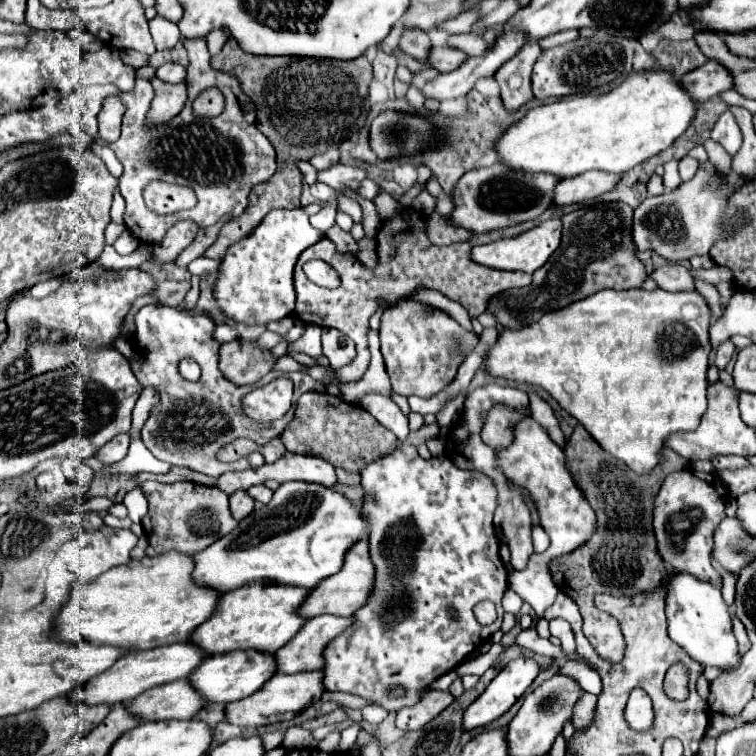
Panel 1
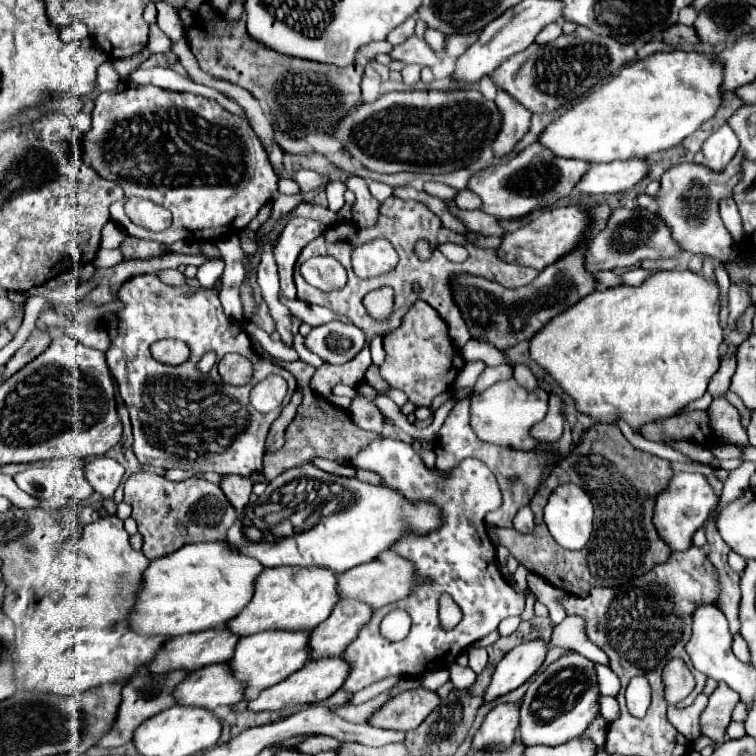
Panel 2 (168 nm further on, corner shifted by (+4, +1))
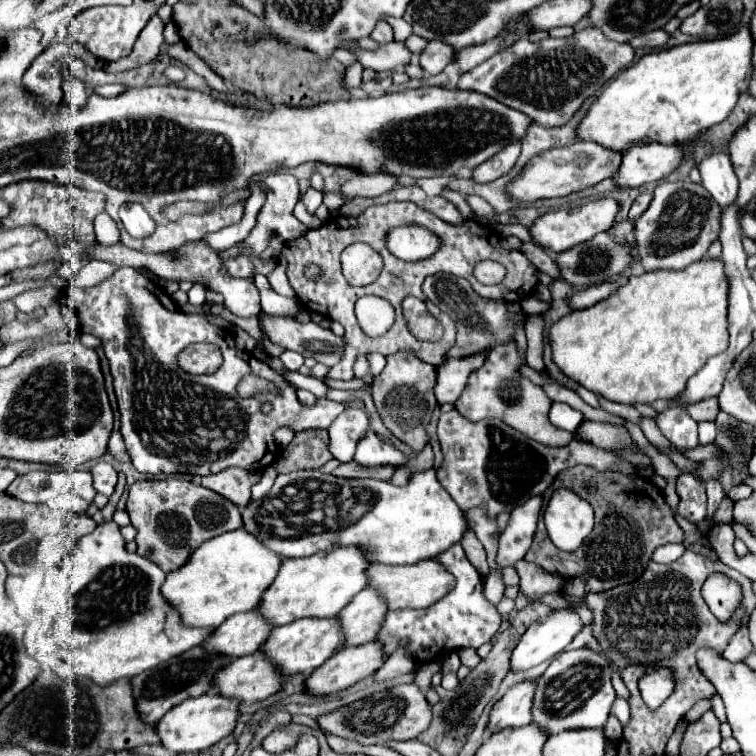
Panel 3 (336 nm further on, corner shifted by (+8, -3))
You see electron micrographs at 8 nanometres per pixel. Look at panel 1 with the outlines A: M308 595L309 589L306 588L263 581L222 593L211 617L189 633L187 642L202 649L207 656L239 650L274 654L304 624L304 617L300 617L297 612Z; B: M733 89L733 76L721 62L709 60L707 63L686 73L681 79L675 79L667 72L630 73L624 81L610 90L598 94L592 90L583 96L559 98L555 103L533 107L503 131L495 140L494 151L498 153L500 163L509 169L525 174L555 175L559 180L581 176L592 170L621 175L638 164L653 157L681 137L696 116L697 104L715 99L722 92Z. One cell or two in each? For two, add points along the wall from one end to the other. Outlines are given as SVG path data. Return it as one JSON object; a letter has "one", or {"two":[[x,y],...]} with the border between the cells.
{"A":"one","B":{"two":[[680,79],[678,81],[680,85],[697,103]]}}

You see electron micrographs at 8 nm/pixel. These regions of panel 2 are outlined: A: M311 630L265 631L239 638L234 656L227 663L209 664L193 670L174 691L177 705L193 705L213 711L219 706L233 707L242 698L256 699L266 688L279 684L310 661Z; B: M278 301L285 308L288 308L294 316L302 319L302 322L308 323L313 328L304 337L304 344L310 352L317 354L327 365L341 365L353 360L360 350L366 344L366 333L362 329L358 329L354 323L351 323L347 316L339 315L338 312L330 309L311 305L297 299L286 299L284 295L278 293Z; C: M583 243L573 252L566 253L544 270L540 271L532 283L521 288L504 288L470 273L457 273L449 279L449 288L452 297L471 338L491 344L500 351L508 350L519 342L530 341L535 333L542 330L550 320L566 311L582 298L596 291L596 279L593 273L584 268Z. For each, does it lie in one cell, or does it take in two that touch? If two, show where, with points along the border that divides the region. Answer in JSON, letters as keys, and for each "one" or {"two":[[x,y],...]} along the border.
{"A":{"two":[[229,662],[233,674],[245,687],[245,696]]},"B":{"two":[[350,323],[332,320],[313,327]]},"C":"one"}

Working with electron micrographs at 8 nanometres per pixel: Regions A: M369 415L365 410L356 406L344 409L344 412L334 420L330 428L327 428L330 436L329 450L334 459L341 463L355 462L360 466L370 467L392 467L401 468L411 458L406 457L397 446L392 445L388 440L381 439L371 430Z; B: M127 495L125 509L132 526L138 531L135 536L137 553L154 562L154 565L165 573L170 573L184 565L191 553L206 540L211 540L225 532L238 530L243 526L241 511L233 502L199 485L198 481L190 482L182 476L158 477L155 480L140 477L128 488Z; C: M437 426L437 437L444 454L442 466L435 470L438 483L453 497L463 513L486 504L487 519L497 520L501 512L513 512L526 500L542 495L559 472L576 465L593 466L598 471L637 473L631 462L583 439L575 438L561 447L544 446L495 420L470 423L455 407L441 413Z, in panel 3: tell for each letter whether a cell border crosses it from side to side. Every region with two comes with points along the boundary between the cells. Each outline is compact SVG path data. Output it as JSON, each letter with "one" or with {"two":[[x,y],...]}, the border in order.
{"A":{"two":[[370,428],[366,435],[356,444],[352,457],[353,460]]},"B":"one","C":"one"}

